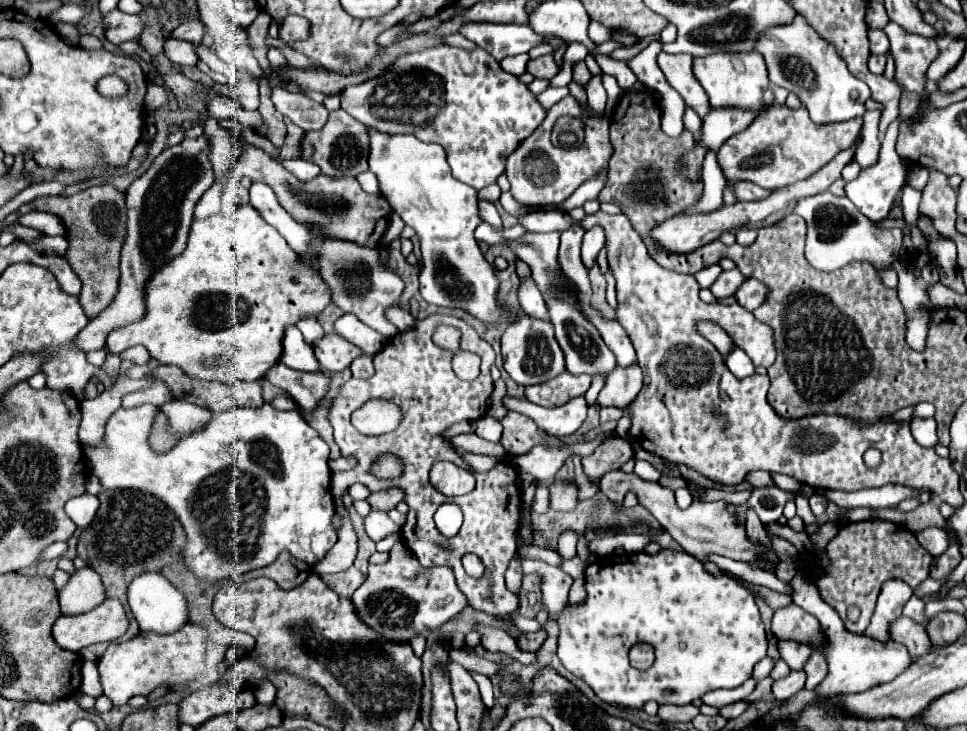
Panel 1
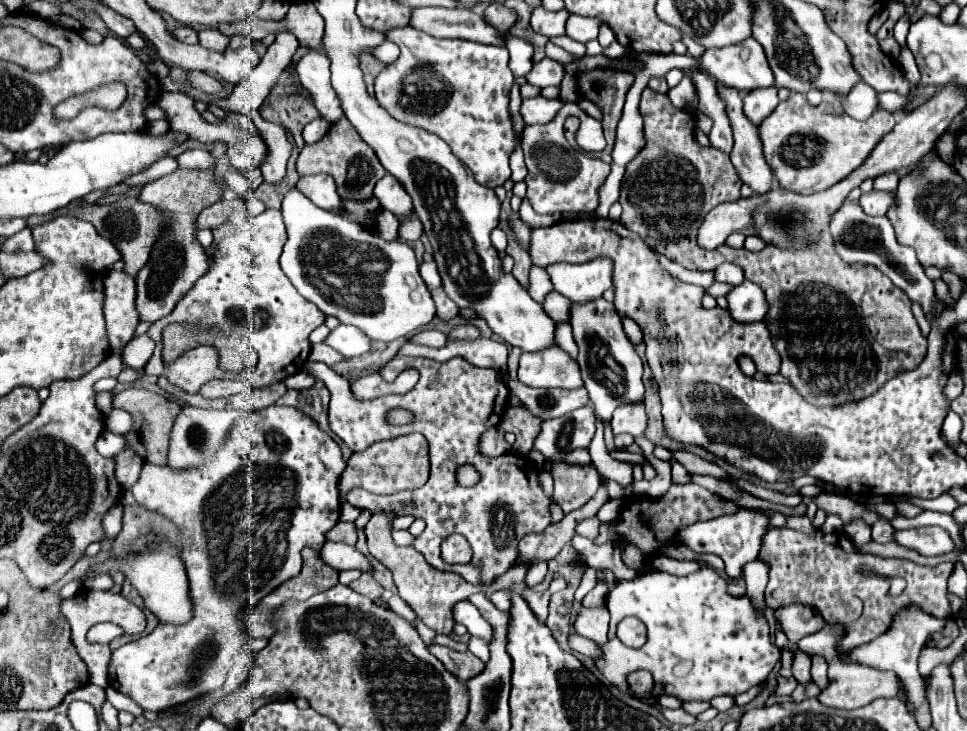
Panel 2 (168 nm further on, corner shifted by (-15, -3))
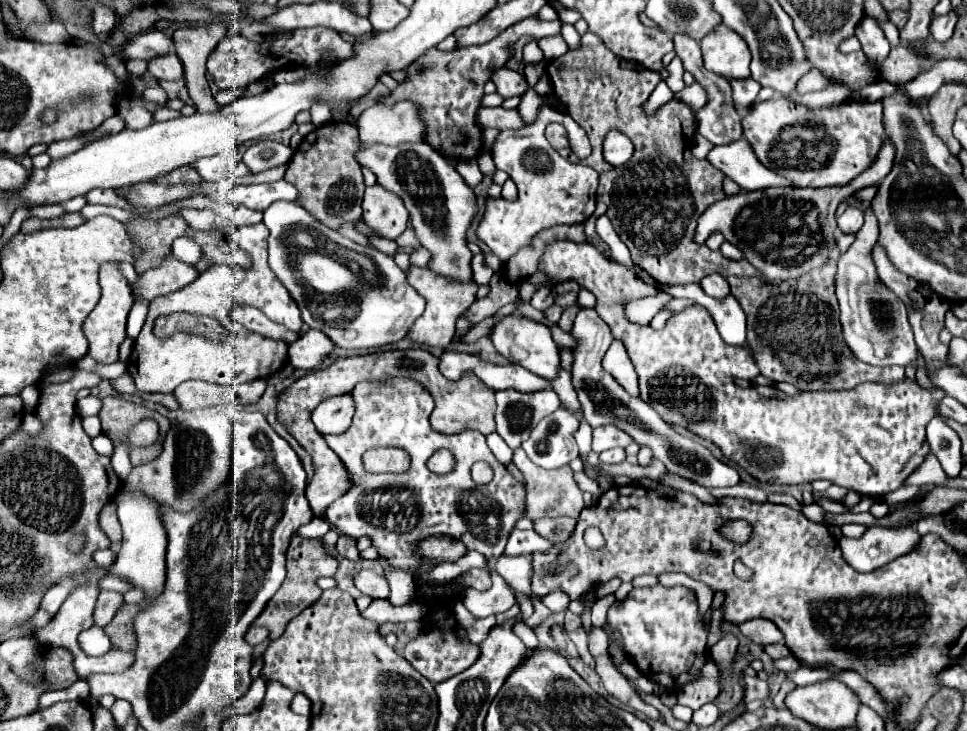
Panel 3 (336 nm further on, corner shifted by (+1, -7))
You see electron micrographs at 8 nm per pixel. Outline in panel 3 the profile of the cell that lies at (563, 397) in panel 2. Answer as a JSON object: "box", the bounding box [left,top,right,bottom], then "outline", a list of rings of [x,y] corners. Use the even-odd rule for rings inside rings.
{"box":[496,389,560,449],"outline":[[[504,389],[496,391],[496,405],[496,433],[510,449],[518,449],[540,419],[560,409],[560,399],[552,389],[536,393]]]}

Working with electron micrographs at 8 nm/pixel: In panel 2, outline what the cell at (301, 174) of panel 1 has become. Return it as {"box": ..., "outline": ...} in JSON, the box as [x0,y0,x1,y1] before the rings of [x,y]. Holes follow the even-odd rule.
{"box":[294,173,344,215],"outline":[[[318,173],[318,175],[308,175],[308,177],[300,177],[294,185],[294,189],[298,189],[300,193],[304,193],[314,205],[328,209],[336,215],[344,215],[344,205],[336,193],[336,185],[332,181],[332,177]]]}

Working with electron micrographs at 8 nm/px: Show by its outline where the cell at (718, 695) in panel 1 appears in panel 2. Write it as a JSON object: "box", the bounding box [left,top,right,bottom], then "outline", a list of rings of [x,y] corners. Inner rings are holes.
{"box":[708,695,734,711],"outline":[[[718,695],[718,697],[712,697],[708,701],[712,707],[716,707],[718,711],[728,711],[730,707],[734,707],[734,699],[730,695]]]}

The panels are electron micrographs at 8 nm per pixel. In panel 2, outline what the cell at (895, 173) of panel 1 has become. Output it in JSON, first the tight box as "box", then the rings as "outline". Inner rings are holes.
{"box":[860,191,894,215],"outline":[[[872,191],[872,193],[864,193],[860,197],[860,207],[868,215],[886,215],[888,207],[892,205],[892,201],[894,201],[894,195],[890,195],[890,193]]]}

